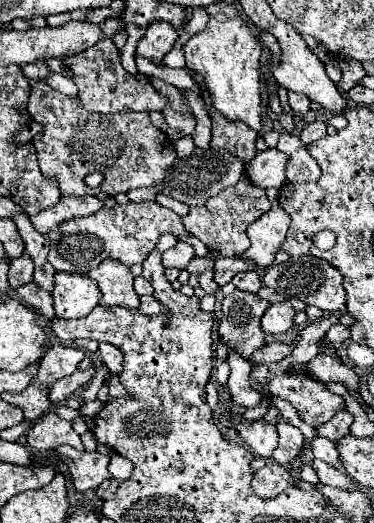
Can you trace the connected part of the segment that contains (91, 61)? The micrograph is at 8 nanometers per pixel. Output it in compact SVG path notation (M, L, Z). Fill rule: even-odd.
M102 39L84 53L64 58L52 58L47 61L48 67L64 77L72 77L78 87L78 101L88 111L98 113L118 113L118 111L164 111L168 99L152 85L146 75L130 75L120 65L120 55L112 39Z

